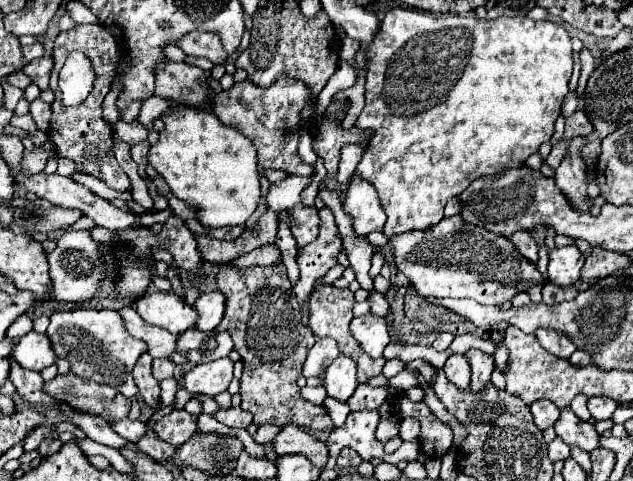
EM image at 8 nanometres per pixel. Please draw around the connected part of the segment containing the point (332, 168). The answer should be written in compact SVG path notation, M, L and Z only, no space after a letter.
M327 118L321 120L319 140L313 142L313 150L325 160L325 168L327 168L329 176L333 176L333 174L337 172L341 146L345 146L345 144L349 144L349 142L367 144L363 130L359 130L359 128L343 130L341 124L337 124L337 122L333 122L333 120L327 120Z

